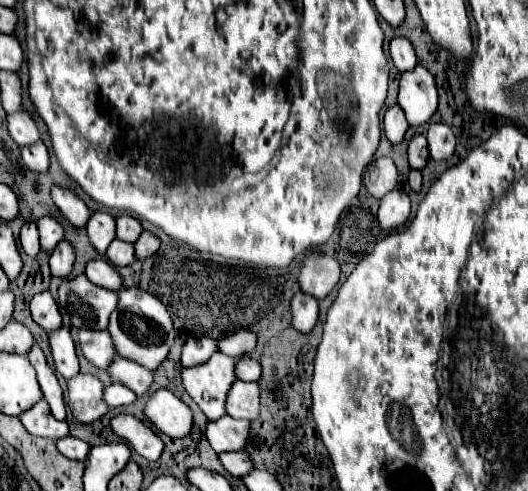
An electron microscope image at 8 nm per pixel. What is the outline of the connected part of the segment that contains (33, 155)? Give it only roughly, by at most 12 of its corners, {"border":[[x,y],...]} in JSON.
{"border":[[43,142],[23,146],[29,170],[49,172],[49,150]]}

